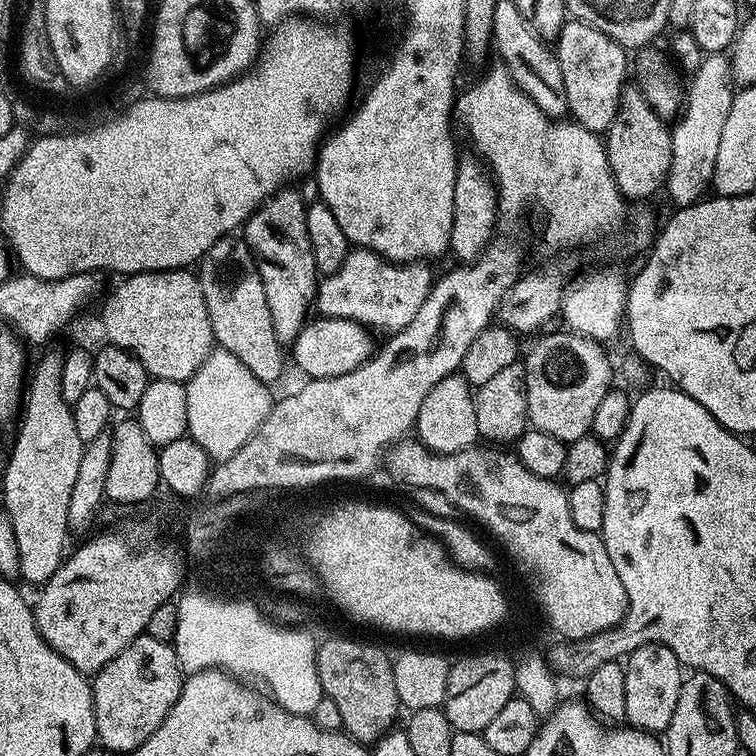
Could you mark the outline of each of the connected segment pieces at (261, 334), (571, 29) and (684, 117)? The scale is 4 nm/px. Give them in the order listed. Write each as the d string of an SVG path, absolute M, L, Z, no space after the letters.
M232 234L223 236L198 261L198 275L202 294L206 297L206 310L210 314L213 341L234 354L254 378L269 386L275 385L275 380L284 372L286 352L274 334L266 290L248 243Z
M571 18L565 19L560 35L554 41L554 51L562 66L568 116L586 130L607 133L626 87L624 78L630 74L629 53L618 42L602 34L602 30Z
M727 53L705 55L691 80L685 91L685 102L681 112L674 122L677 123L673 123L670 130L671 164L664 188L674 202L673 205L677 207L696 203L711 187L719 139L722 138L723 123L726 122L730 112L734 95L729 55Z

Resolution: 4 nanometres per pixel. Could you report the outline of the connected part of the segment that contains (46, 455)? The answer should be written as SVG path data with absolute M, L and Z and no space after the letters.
M59 351L48 352L41 358L33 374L31 371L22 400L20 429L16 432L8 465L4 468L2 508L10 514L10 522L14 522L20 576L35 586L43 586L66 559L64 543L70 539L70 490L74 490L74 477L82 463L86 443L78 438L72 405L62 398L63 361Z

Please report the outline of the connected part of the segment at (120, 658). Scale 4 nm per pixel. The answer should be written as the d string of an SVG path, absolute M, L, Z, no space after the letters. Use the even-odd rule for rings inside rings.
M147 634L134 638L122 654L118 654L91 681L96 719L96 739L99 747L112 752L130 754L170 714L178 694L182 690L185 673L180 670L176 649L171 643Z

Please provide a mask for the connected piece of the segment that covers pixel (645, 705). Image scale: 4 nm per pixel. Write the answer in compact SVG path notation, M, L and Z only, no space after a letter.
M643 644L628 653L623 661L626 682L626 714L624 720L643 732L664 734L670 726L677 705L679 688L686 677L680 659L661 644Z

